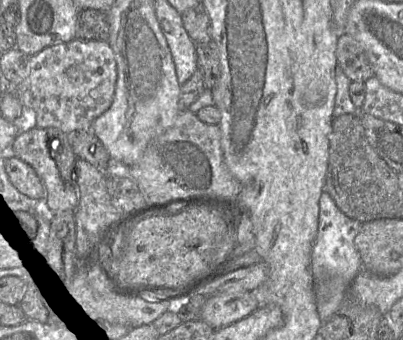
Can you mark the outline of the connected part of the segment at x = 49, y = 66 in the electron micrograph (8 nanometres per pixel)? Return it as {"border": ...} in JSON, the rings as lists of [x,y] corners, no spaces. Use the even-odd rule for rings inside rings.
{"border":[[[73,39],[69,42],[48,46],[31,56],[29,72],[17,86],[23,106],[35,112],[36,126],[56,127],[65,133],[92,129],[93,121],[111,106],[118,78],[115,54],[107,41]]]}

